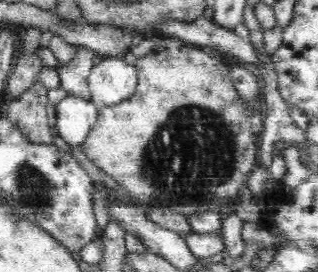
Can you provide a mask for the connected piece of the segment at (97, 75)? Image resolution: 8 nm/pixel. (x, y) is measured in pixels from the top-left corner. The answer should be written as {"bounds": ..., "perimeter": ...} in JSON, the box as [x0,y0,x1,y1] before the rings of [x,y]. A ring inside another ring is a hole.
{"bounds":[87,56,137,106],"perimeter":[[[121,56],[107,57],[94,65],[87,78],[91,98],[98,106],[112,106],[125,101],[134,94],[137,86],[137,72],[135,65],[130,65]]]}

